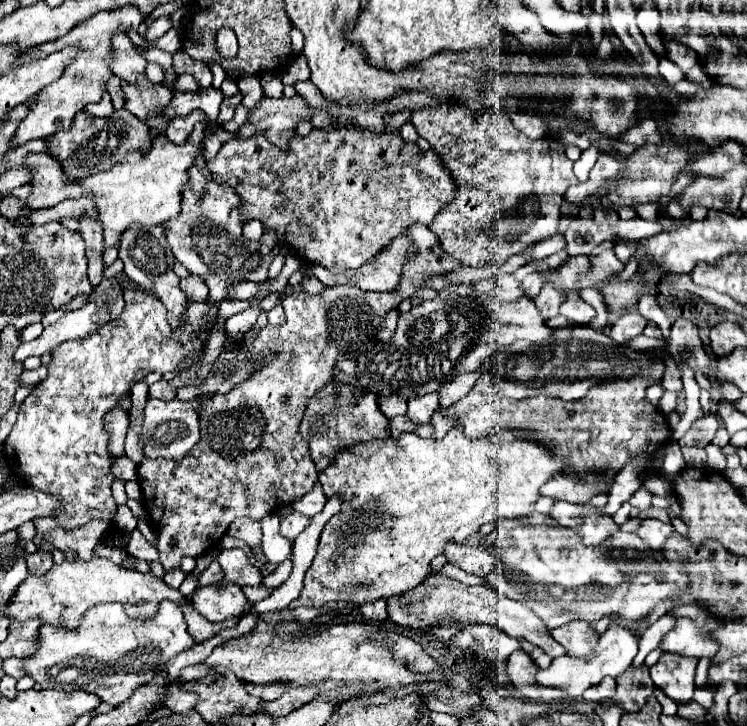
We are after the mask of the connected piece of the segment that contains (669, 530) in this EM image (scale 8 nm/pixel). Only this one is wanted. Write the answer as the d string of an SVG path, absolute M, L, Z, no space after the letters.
M653 518L643 520L637 530L637 536L643 538L647 548L651 550L660 550L665 544L665 538L669 538L673 533L675 533L675 528L671 523L659 522Z

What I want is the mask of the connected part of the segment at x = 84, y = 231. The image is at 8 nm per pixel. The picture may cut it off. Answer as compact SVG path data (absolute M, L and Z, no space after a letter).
M83 216L79 218L81 222L81 238L85 240L85 256L89 262L89 282L99 286L103 280L103 234L101 234L101 226L97 224L97 220Z

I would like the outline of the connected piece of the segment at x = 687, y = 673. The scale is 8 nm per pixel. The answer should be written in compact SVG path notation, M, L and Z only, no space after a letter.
M665 652L655 666L651 666L651 678L665 696L677 704L687 704L693 700L695 692L695 668L697 660L675 656Z

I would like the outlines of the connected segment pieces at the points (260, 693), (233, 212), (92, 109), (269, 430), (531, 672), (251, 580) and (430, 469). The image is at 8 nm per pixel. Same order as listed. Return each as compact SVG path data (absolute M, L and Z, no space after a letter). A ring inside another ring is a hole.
M273 684L273 686L261 686L261 690L253 690L251 694L255 694L257 698L261 698L261 700L265 700L265 702L271 702L271 700L275 700L275 698L279 698L283 692L285 692L285 684L281 686L281 684Z
M191 166L189 168L189 182L183 186L183 200L181 200L181 212L179 216L167 220L163 224L165 228L165 236L167 236L167 242L171 246L171 252L175 254L175 258L191 272L191 274L199 274L207 280L207 286L209 286L209 304L213 304L213 308L217 308L221 304L221 300L225 298L227 294L227 286L229 284L235 284L235 282L241 282L243 276L247 276L247 272L251 272L257 262L261 260L261 254L259 254L259 242L249 242L243 238L241 234L241 226L245 224L241 220L241 216L237 214L239 212L239 196L231 190L231 188L225 188L225 186L219 186L215 184L213 180L207 180L197 166Z
M105 90L105 92L103 92L103 96L101 96L101 100L99 100L97 104L87 104L87 106L85 106L85 111L92 116L105 119L110 118L114 111L114 107L111 96L109 96L109 92Z
M353 286L325 288L323 294L315 296L307 292L289 294L285 298L287 322L283 326L261 328L247 346L249 356L257 358L255 372L227 394L205 394L205 404L199 408L201 440L191 448L191 454L183 456L183 460L141 460L137 482L141 484L143 506L157 532L155 548L159 550L159 562L165 572L179 568L183 556L197 558L215 548L235 518L247 516L259 522L279 506L297 502L313 488L317 468L309 458L307 444L297 432L307 402L319 388L329 384L329 380L337 382L333 376L337 360L357 360L377 342L385 312L395 308L401 300L399 292L361 292ZM267 352L273 352L275 358L269 364L261 364Z
M517 650L517 652L513 652L511 656L507 656L507 660L503 660L503 662L499 663L506 663L506 662L507 664L505 664L505 674L509 676L509 680L511 680L511 684L513 684L513 686L519 686L519 684L533 684L533 680L535 680L535 672L537 672L539 668L535 666L535 663L531 660L529 654L525 654L523 650Z
M233 548L233 550L223 550L217 558L217 562L221 564L223 572L225 572L225 578L223 578L223 584L227 582L233 582L233 584L239 584L239 586L255 586L263 580L261 572L249 564L245 552L241 548Z
M453 428L441 440L401 434L399 440L375 440L339 452L335 462L327 470L319 472L319 480L327 498L339 496L343 500L343 508L323 528L317 556L305 574L301 594L291 608L323 608L325 604L345 602L343 608L335 606L315 618L315 624L325 624L331 618L349 614L363 604L413 590L427 578L431 560L443 554L447 542L461 542L487 522L529 514L539 498L539 486L547 478L555 476L559 468L561 462L551 458L543 444L535 440L517 438L515 434L467 440L463 436L463 428Z

